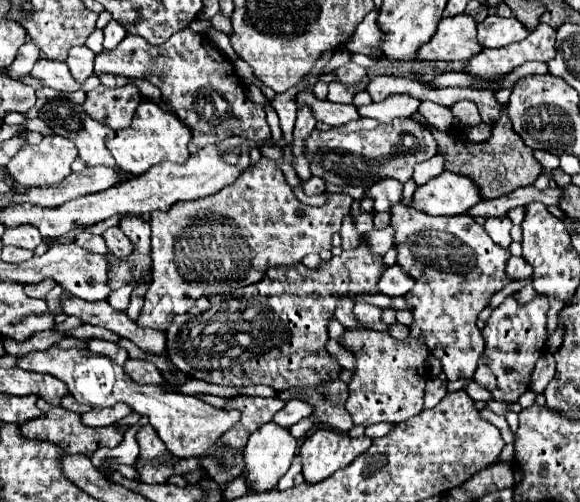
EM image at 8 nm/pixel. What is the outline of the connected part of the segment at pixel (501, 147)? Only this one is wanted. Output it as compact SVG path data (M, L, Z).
M506 105L500 107L500 117L492 125L492 135L484 143L468 141L460 131L454 131L454 129L438 131L418 111L412 115L412 119L420 121L420 125L426 125L428 129L432 129L432 135L436 137L436 143L438 143L438 153L444 157L444 169L476 181L482 199L494 199L500 195L508 195L518 187L532 185L536 181L536 177L542 173L542 165L536 161L534 151L528 145L524 145L522 137L512 129L512 123L508 121Z

